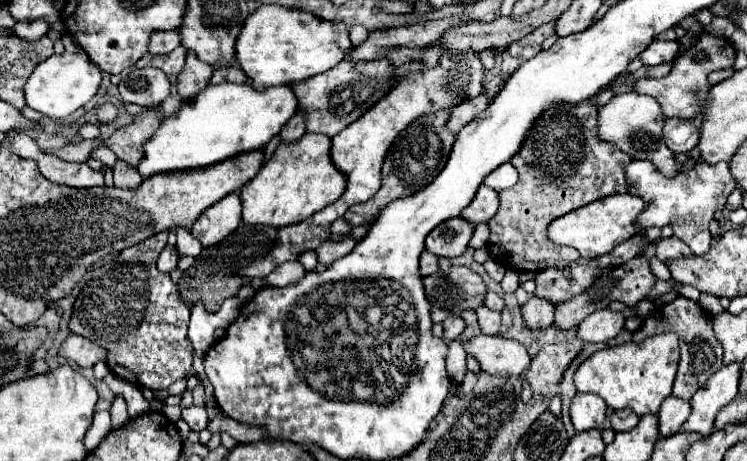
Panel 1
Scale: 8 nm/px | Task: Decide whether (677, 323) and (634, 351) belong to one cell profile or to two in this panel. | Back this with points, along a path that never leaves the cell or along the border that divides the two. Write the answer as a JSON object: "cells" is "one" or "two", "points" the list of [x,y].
{"cells":"two","points":[[633,340],[635,342],[642,342],[645,338],[664,333],[673,333],[679,337],[680,364],[678,365],[677,375],[673,384],[672,395]]}

